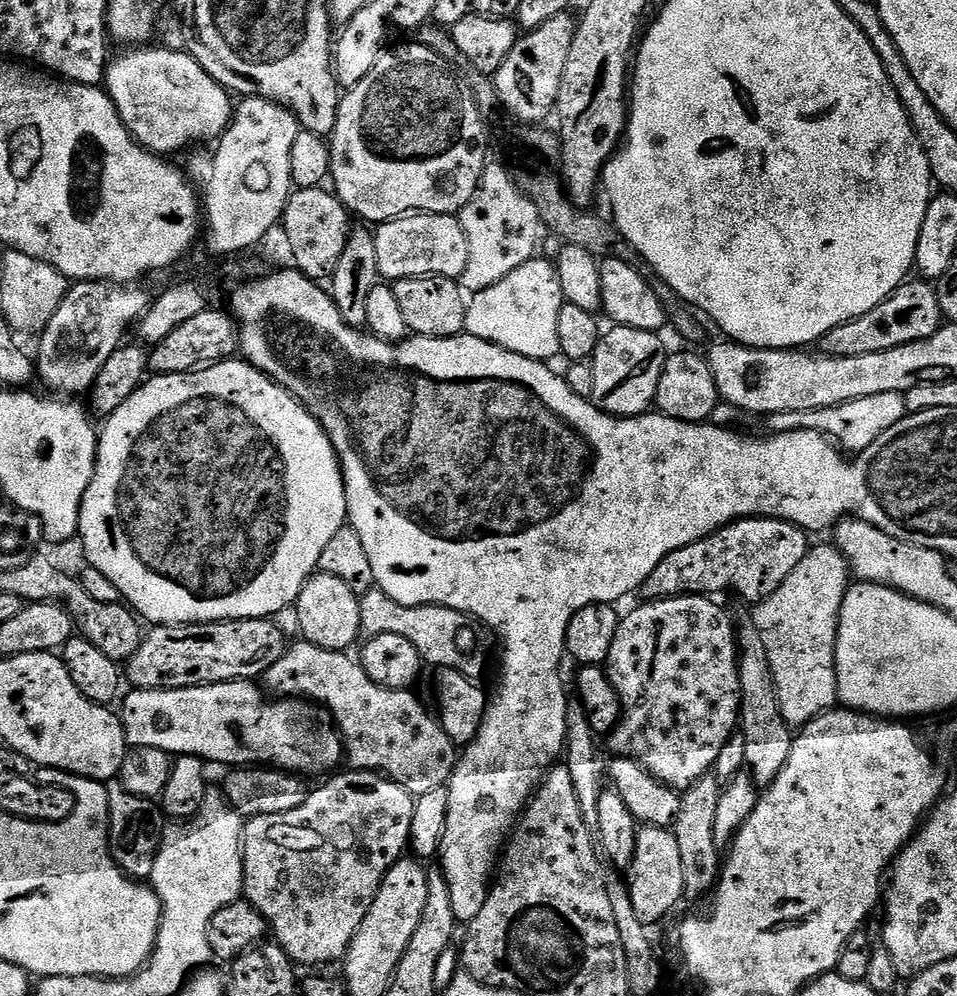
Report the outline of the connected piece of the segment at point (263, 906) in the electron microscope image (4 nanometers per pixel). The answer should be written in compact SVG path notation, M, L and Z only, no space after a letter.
M347 770L341 776L333 775L329 784L321 788L313 787L308 793L306 802L289 812L282 814L266 814L253 816L244 826L244 896L248 903L263 914L267 927L276 931L275 943L284 949L284 953L297 965L303 964L328 964L331 960L343 961L348 954L348 947L358 930L362 926L362 918L372 905L372 899L378 894L386 874L405 855L412 838L412 819L416 809L416 801L409 789L403 788L394 780L379 772L365 772L363 770Z

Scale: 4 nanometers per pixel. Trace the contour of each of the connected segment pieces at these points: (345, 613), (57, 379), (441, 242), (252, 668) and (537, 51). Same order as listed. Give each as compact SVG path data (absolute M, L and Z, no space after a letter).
M325 572L313 574L304 583L304 589L296 599L295 612L296 620L300 623L300 632L304 635L301 637L307 643L316 644L329 653L336 654L341 650L348 650L356 639L361 639L360 597L354 595L350 586L342 582L342 578L334 578Z
M77 281L40 334L38 370L49 391L66 396L87 393L104 364L123 342L124 334L145 314L152 301L142 286L117 285L112 281Z
M409 214L386 220L374 232L378 270L385 281L395 282L415 276L445 276L459 280L469 257L469 243L455 215Z
M272 618L262 620L215 620L212 624L162 624L152 626L143 633L138 650L126 662L126 680L133 689L138 688L193 688L194 686L206 686L207 684L225 684L231 680L250 680L255 681L257 678L263 677L264 673L270 670L270 666L274 666L274 662L278 662L284 657L284 653L288 651L289 641L284 641L284 632L276 625L277 621Z
M565 14L550 18L542 26L525 31L510 50L510 58L494 73L496 92L500 100L520 122L544 122L548 111L557 107L562 86L562 74L570 58L570 46L576 37L575 19Z

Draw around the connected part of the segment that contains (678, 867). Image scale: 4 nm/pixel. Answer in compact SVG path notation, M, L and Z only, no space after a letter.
M651 826L641 827L637 831L636 849L632 867L626 872L626 883L630 902L634 904L634 911L645 926L666 919L675 910L676 903L686 896L682 878L682 854L678 850L675 831Z

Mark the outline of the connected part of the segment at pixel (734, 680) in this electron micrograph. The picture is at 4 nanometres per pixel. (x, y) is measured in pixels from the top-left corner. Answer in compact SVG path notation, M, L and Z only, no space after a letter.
M707 595L698 596L674 596L661 598L651 602L644 602L641 608L633 610L629 616L621 619L618 630L614 634L614 646L610 646L610 654L606 661L606 671L614 690L620 699L620 722L607 737L608 748L616 758L637 760L650 774L654 774L656 780L660 780L666 786L677 790L683 790L698 782L698 778L709 775L715 769L718 762L718 754L722 754L722 746L737 731L740 722L740 683L738 682L738 662L736 661L736 637L737 625L732 625L728 612L720 604L715 604L715 599Z

